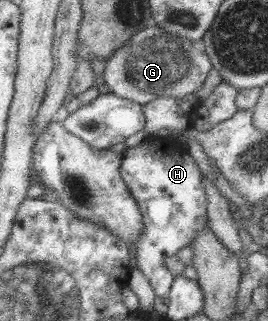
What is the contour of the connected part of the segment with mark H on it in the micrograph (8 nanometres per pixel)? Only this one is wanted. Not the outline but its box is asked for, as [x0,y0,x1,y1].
[123,135,211,300]

